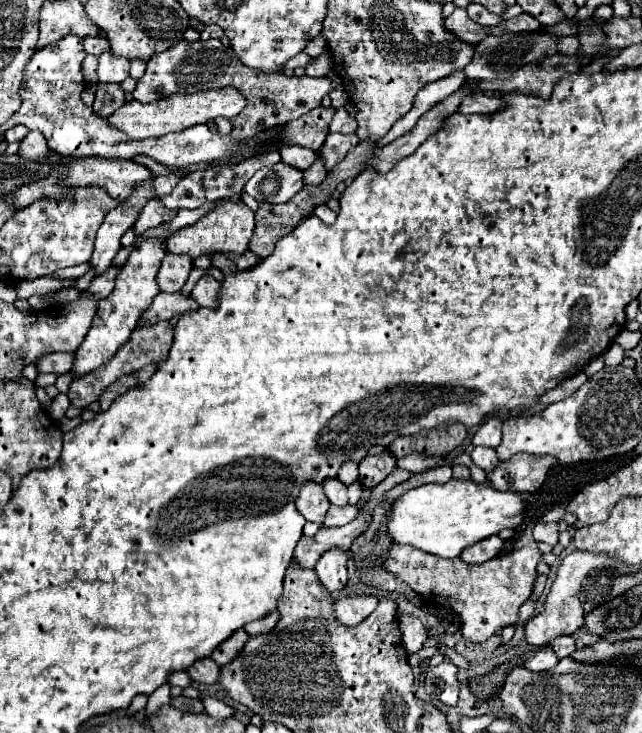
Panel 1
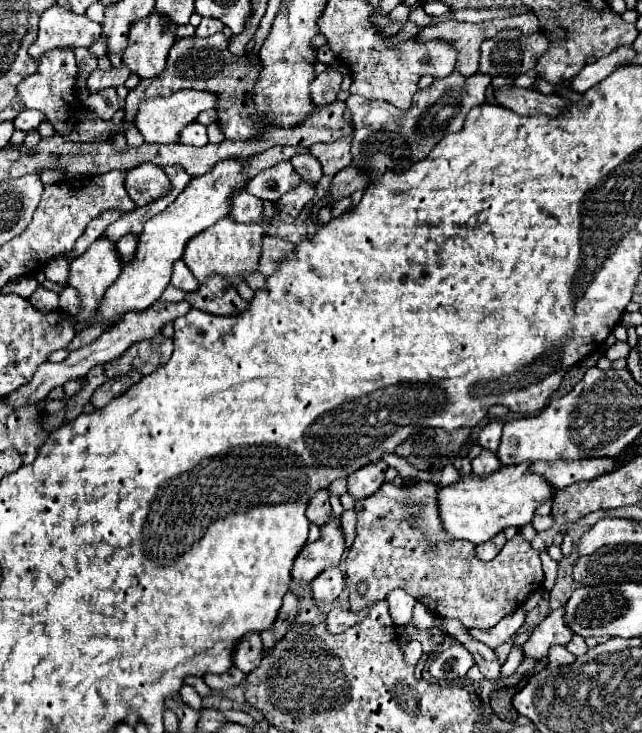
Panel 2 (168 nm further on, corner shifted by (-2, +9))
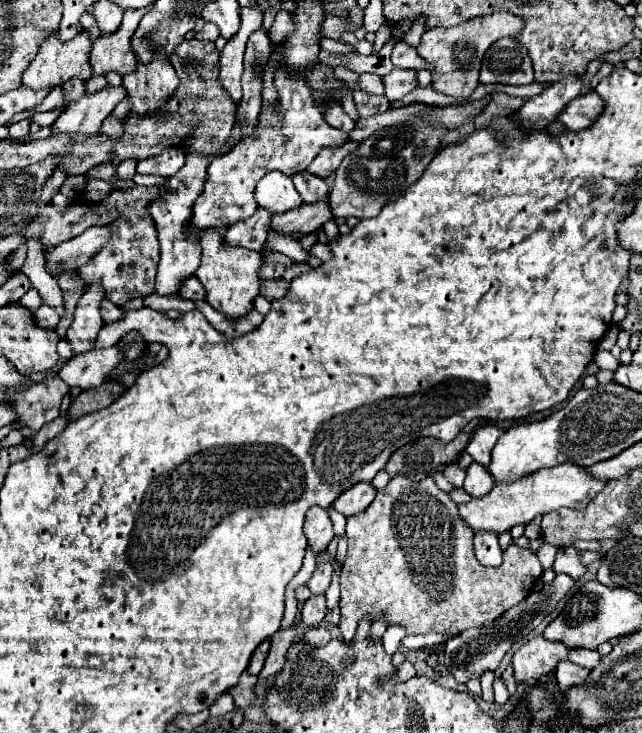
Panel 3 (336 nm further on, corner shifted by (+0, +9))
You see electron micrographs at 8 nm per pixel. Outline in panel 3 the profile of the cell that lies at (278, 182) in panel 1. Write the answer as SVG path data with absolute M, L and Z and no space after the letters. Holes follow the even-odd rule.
M279 171L267 173L257 183L255 199L257 199L259 207L271 209L271 213L285 213L285 211L297 209L303 203L297 189L293 187L291 177L279 173Z

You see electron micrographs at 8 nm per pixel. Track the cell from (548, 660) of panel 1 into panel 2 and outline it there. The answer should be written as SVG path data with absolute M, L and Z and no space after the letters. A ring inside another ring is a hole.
M555 645L555 647L549 649L549 653L547 653L547 663L549 663L549 667L567 665L567 663L573 663L573 661L575 661L573 653L569 653L563 645Z

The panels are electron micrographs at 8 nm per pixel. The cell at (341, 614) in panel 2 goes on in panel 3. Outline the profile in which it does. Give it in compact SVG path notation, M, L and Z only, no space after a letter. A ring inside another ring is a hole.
M319 625L319 627L313 627L313 629L307 629L301 637L301 643L305 645L311 645L311 647L323 647L327 645L331 639L329 635L329 629L325 625Z

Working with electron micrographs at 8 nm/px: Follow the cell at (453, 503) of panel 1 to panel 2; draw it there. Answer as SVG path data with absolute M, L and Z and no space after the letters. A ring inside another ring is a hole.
M529 463L503 465L489 477L477 477L475 473L461 475L459 481L441 487L437 485L439 517L445 533L453 539L465 539L473 545L481 545L495 537L505 527L523 527L533 521L537 505L553 495L553 487L539 475L529 473Z

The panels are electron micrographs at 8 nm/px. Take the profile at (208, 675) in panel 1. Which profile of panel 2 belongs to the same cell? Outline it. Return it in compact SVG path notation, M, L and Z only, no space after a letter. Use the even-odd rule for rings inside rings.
M231 667L227 673L221 673L221 675L207 673L203 681L205 681L211 689L229 689L229 687L239 685L243 679L245 679L245 675L243 675L237 667Z

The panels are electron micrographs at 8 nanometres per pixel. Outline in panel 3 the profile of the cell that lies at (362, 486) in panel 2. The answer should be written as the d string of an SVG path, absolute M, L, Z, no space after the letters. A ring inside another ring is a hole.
M359 483L353 485L351 489L347 489L347 493L341 493L337 497L337 501L333 503L333 509L339 511L345 517L353 517L359 515L367 509L367 505L375 499L375 487L369 483Z

